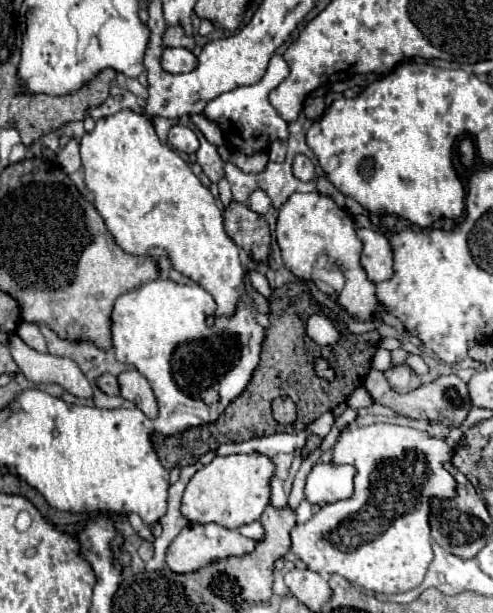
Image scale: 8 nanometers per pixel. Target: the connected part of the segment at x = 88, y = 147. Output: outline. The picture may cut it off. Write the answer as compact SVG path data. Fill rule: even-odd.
M123 110L99 120L95 130L85 134L81 140L81 160L85 168L85 184L95 194L95 208L121 250L135 256L145 254L155 260L169 258L177 272L205 288L217 304L215 314L207 318L207 326L213 326L215 318L219 316L233 316L243 296L245 278L245 270L239 262L239 248L227 236L223 228L223 214L217 208L209 188L199 182L199 178L175 150L167 143L159 142L151 120L131 110Z

